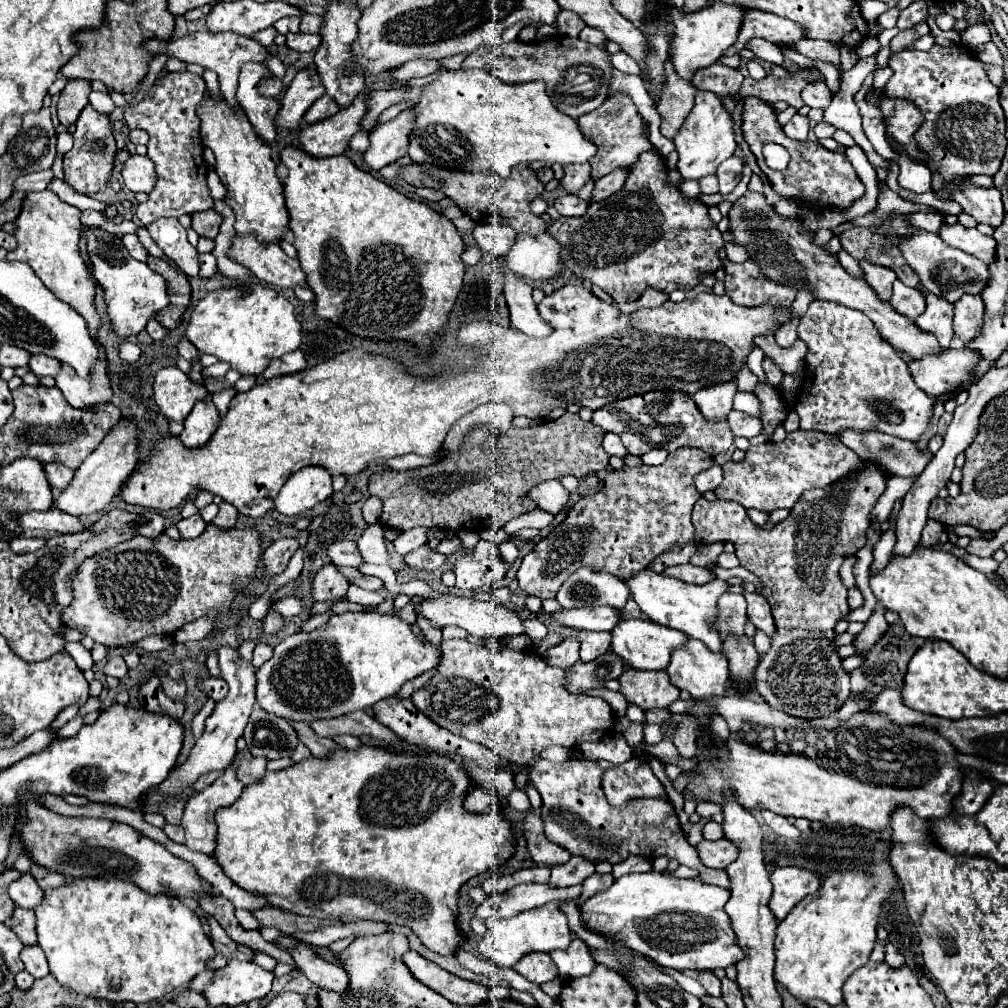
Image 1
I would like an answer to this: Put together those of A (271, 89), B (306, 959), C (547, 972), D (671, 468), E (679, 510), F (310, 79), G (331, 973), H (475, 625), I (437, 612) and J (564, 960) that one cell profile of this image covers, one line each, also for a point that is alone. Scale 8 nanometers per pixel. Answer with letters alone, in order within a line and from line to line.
A
B G
C
D E
F
H I
J

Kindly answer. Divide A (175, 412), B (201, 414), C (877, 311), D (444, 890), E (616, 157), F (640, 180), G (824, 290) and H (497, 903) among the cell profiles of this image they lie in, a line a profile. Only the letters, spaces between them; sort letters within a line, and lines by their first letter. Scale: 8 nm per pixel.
A
B
C G
D
E
F
H

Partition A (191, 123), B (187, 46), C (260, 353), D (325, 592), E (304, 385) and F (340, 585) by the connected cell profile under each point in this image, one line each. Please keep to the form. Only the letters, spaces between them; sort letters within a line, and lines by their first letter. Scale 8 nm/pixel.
A
B
C
D F
E

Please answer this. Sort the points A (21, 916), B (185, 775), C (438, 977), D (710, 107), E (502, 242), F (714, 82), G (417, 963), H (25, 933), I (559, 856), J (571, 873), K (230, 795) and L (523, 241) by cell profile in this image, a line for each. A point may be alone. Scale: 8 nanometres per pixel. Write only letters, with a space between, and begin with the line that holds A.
A H
B
C G
D
E
F
I
J
K
L

